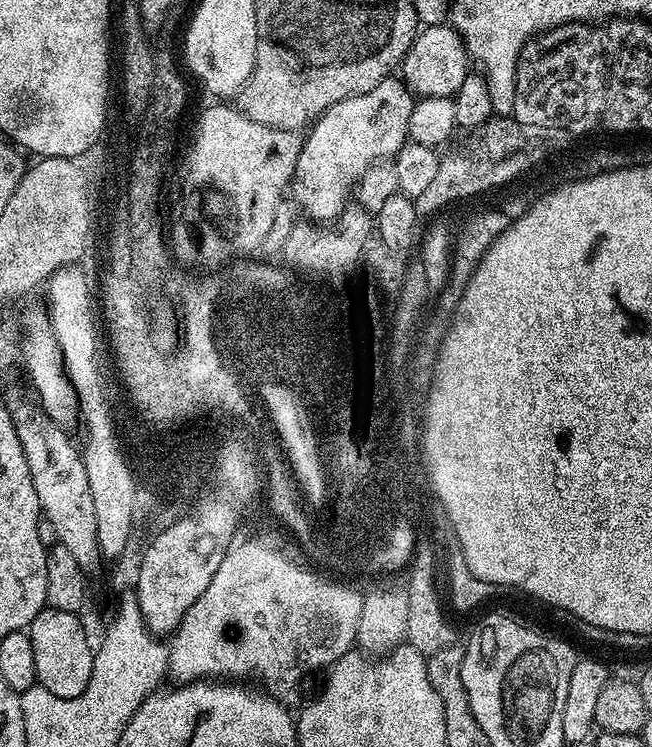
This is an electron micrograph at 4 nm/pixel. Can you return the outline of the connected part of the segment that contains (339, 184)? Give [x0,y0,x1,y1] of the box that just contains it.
[290,78,414,222]

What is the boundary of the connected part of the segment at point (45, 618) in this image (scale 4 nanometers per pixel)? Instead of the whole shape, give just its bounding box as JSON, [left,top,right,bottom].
[26,606,94,698]

